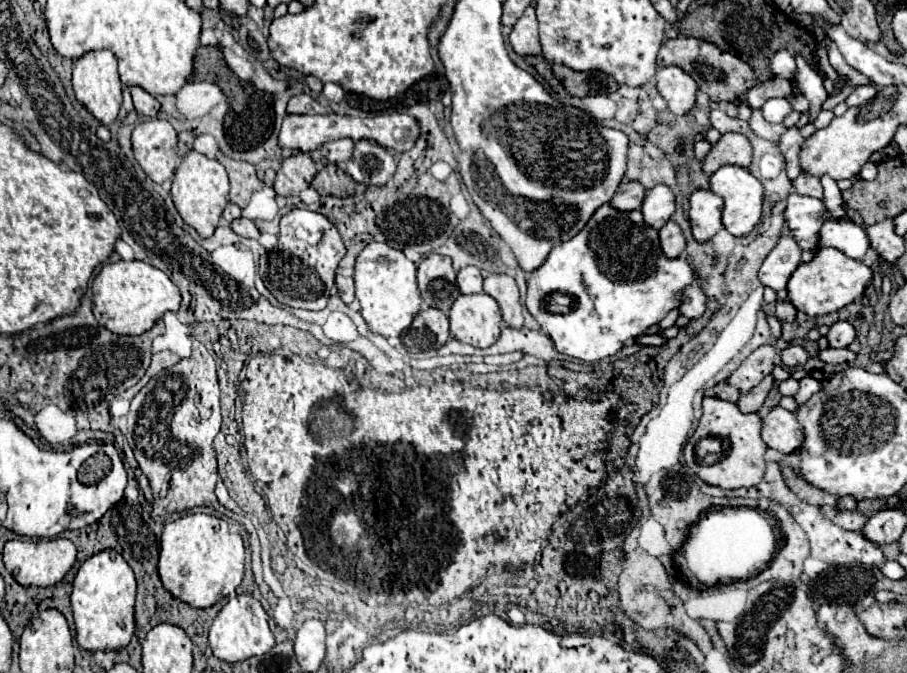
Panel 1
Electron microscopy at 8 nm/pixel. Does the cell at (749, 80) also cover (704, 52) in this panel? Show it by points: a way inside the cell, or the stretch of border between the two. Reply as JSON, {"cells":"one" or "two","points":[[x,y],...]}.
{"cells":"one","points":[[749,79],[728,62]]}

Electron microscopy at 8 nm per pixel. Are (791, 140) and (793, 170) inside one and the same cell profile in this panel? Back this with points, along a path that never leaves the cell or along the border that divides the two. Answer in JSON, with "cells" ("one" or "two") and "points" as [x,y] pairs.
{"cells":"one","points":[[794,163]]}

